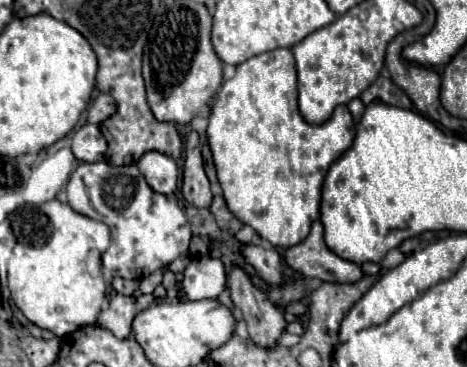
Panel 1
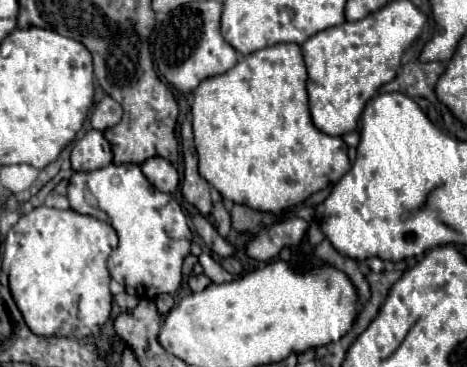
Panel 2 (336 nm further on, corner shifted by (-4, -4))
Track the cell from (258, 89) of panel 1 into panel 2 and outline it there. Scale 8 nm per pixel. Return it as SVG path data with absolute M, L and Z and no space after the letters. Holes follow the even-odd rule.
M275 44L245 56L243 62L235 64L229 72L203 80L193 92L195 102L191 106L191 116L199 172L223 198L259 212L281 214L283 210L305 202L315 192L335 184L349 172L351 162L343 138L323 134L311 122L306 82L307 70L301 48L297 44Z

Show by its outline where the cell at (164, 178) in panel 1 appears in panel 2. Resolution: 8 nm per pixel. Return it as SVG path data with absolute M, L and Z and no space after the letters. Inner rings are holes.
M149 158L141 164L141 170L145 172L147 180L161 192L175 192L179 186L179 172L165 158Z

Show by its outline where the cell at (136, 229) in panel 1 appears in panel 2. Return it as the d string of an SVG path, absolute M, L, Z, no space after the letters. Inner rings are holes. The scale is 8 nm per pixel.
M109 164L107 168L89 174L75 172L69 180L67 198L71 202L71 208L79 214L89 214L101 220L111 218L111 226L119 236L119 246L107 262L113 280L123 286L131 286L139 298L155 298L165 292L173 294L179 288L183 258L189 254L191 244L187 218L171 194L165 194L149 184L137 164ZM85 184L97 198L97 206L103 212L85 202Z

